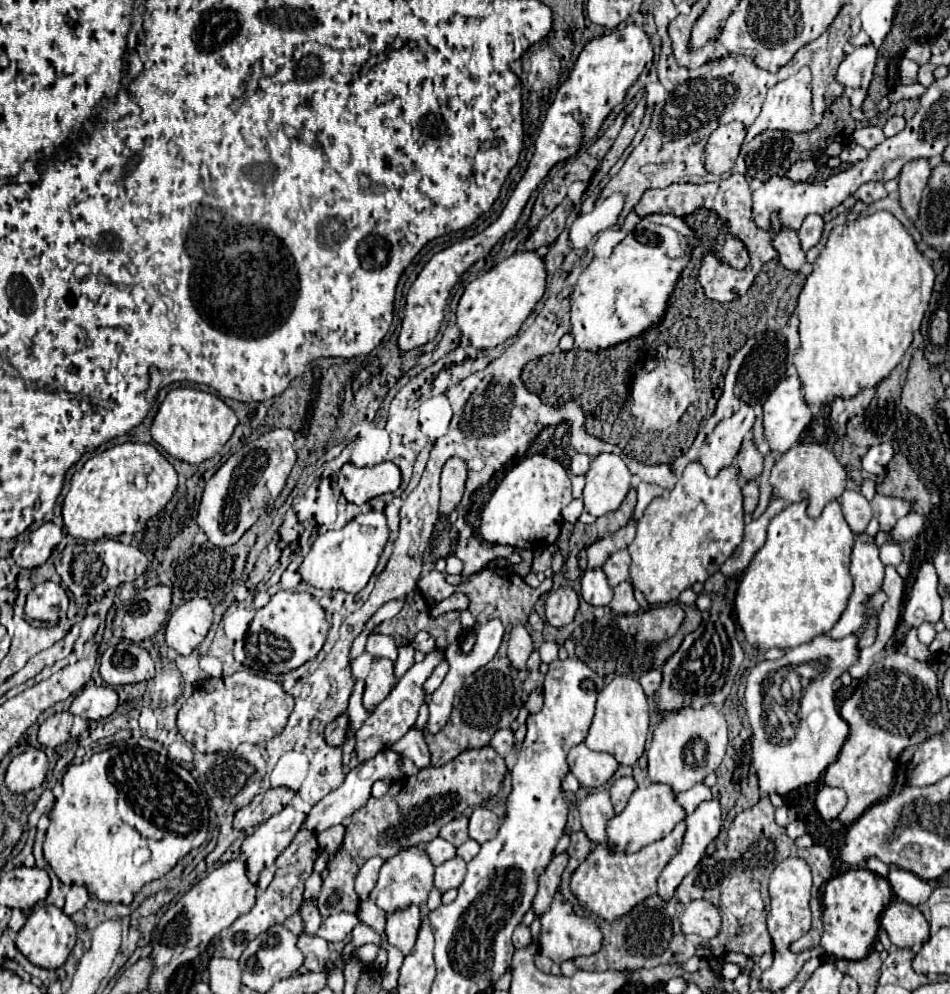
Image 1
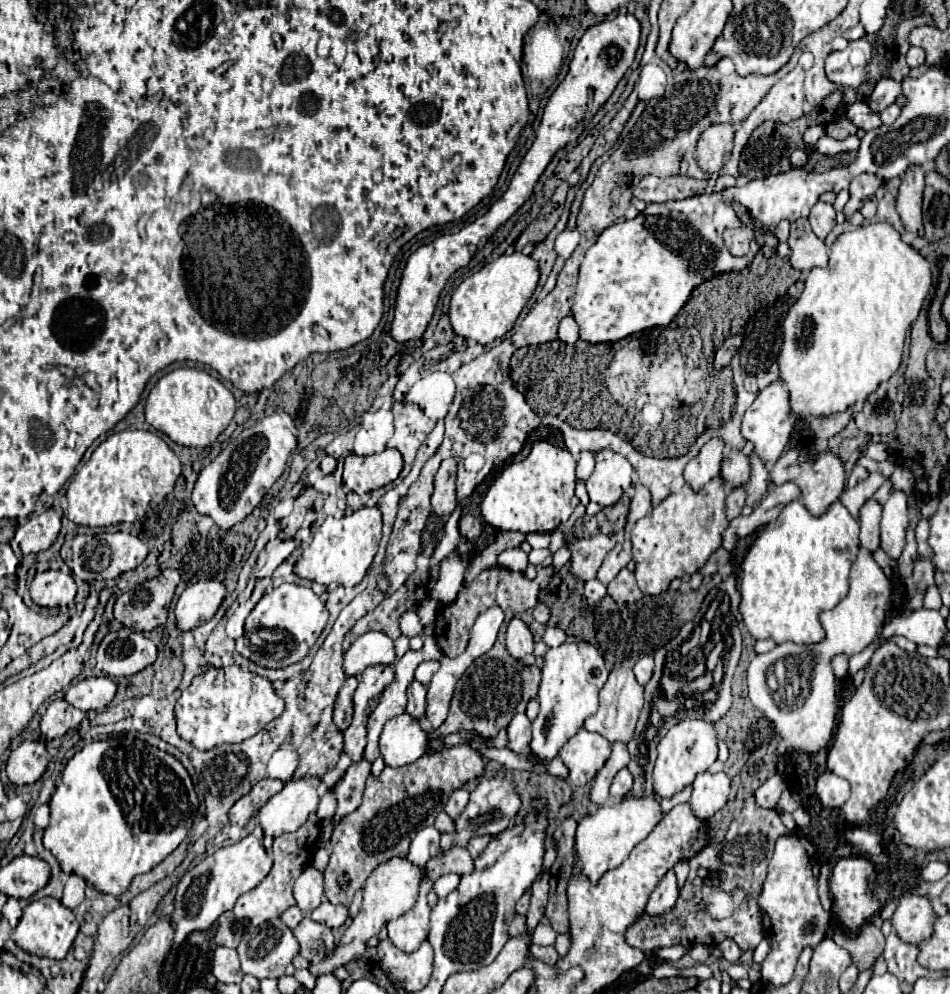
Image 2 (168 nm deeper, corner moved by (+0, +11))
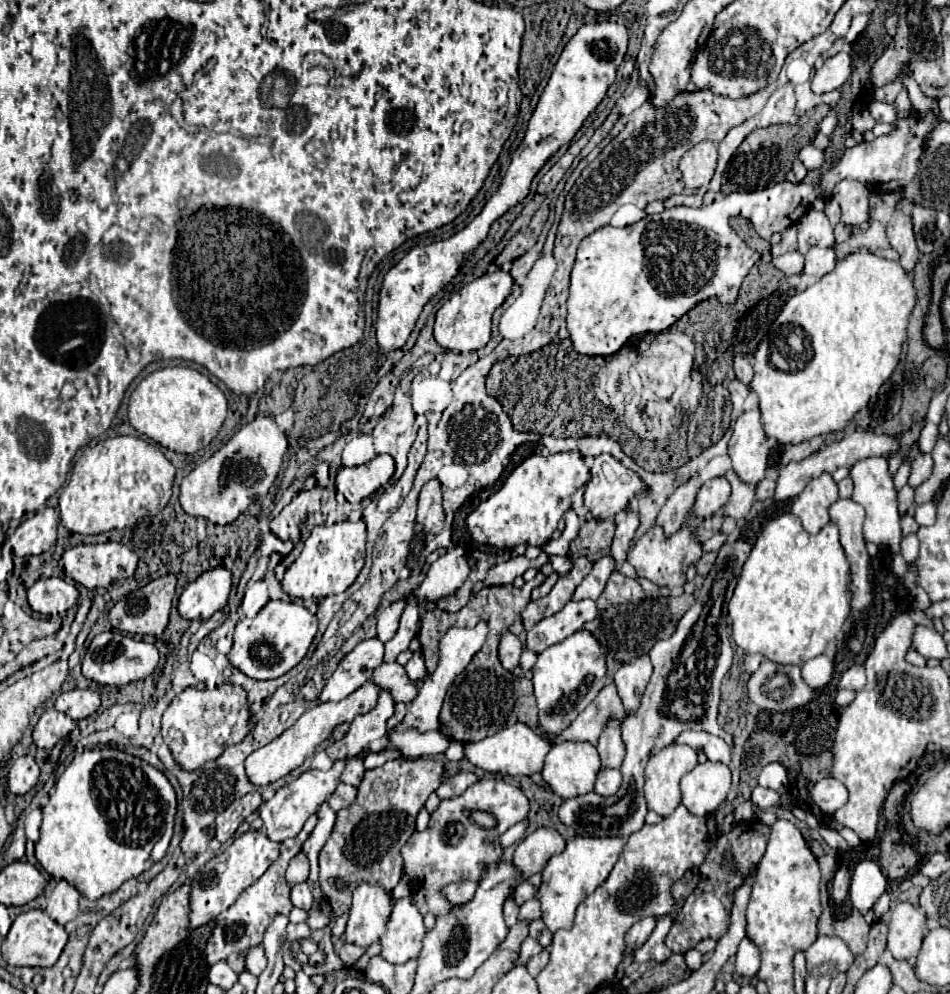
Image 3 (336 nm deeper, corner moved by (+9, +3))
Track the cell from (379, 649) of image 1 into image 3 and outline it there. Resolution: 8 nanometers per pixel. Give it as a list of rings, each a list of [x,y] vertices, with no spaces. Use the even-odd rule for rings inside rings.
[[[370,638],[358,644],[350,654],[344,656],[336,672],[326,682],[320,694],[320,702],[338,702],[360,688],[366,680],[370,680],[370,672],[382,664],[382,656],[384,644],[378,638]]]

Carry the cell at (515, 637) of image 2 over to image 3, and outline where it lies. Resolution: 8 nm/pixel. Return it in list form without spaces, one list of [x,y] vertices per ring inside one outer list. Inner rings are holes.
[[[504,632],[500,640],[500,650],[498,650],[502,666],[506,670],[514,670],[518,666],[520,654],[522,654],[522,642],[518,640],[518,636],[514,636],[512,632]]]

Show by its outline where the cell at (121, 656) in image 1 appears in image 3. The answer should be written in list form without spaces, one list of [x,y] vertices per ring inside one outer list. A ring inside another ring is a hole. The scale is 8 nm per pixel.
[[[102,632],[90,642],[82,658],[82,674],[98,684],[124,686],[148,678],[158,666],[158,660],[160,660],[160,652],[154,644],[144,640],[134,640],[122,632]]]

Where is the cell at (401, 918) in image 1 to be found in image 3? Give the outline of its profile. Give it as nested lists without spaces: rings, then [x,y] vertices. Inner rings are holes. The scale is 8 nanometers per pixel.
[[[396,900],[386,924],[386,934],[380,938],[380,956],[390,964],[404,964],[420,954],[424,934],[426,928],[422,924],[422,914],[412,900]]]

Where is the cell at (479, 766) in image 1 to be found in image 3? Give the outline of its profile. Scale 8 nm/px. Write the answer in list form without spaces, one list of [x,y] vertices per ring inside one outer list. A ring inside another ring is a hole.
[[[402,758],[366,770],[356,800],[336,812],[336,824],[320,850],[320,886],[336,916],[350,910],[352,892],[360,878],[374,878],[386,892],[398,884],[402,876],[400,848],[416,830],[416,816],[426,798],[438,788],[440,778],[442,762],[426,758]]]

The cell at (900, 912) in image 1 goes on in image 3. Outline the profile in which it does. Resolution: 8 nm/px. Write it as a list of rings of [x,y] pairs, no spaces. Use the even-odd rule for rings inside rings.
[[[900,902],[888,924],[888,950],[896,960],[918,956],[926,936],[926,914],[910,902]]]

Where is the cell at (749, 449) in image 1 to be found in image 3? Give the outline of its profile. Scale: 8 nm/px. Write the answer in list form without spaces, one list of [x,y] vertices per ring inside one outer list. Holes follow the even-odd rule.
[[[712,478],[702,484],[702,488],[696,494],[696,504],[692,508],[694,518],[710,518],[716,512],[722,510],[722,506],[730,498],[730,484],[726,478]]]

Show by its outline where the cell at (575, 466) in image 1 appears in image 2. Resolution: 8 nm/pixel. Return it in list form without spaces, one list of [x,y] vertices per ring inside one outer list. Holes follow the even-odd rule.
[[[581,452],[579,460],[577,460],[577,480],[587,480],[587,476],[591,476],[593,472],[593,454],[591,452]]]

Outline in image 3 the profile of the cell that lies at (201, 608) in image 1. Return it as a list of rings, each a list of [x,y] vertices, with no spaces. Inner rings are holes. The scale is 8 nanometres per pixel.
[[[216,566],[208,572],[202,572],[182,592],[178,600],[180,616],[188,620],[210,618],[214,612],[226,606],[230,586],[232,586],[232,572],[228,568]]]

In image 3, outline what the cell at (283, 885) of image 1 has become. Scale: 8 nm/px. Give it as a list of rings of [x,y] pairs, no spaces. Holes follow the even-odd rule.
[[[312,814],[304,828],[300,830],[300,834],[296,834],[294,838],[288,838],[284,840],[282,844],[282,854],[276,862],[270,864],[270,868],[250,886],[246,888],[238,900],[226,910],[222,912],[218,918],[216,918],[216,926],[212,930],[212,936],[208,938],[208,946],[206,946],[206,956],[208,956],[208,964],[216,964],[220,960],[224,960],[234,972],[242,974],[246,970],[246,962],[244,962],[244,956],[246,956],[246,950],[252,948],[252,946],[258,946],[262,942],[262,936],[264,936],[264,930],[268,928],[268,924],[274,920],[274,916],[278,914],[284,914],[288,916],[290,910],[292,910],[292,902],[290,902],[290,888],[286,884],[286,878],[284,878],[284,872],[288,868],[288,862],[302,850],[302,844],[306,842],[306,838],[312,834],[314,826],[318,822],[318,816]]]

